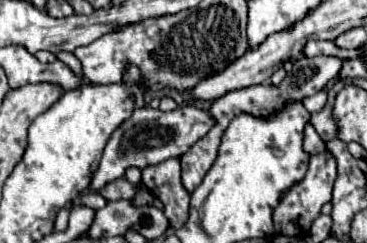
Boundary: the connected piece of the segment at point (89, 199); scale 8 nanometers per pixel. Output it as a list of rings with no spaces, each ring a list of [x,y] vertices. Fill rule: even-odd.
[[[83,192],[77,200],[73,200],[73,204],[75,206],[83,204],[83,206],[89,206],[93,210],[99,210],[99,208],[103,208],[107,204],[107,200],[101,194],[97,194],[97,192]]]

